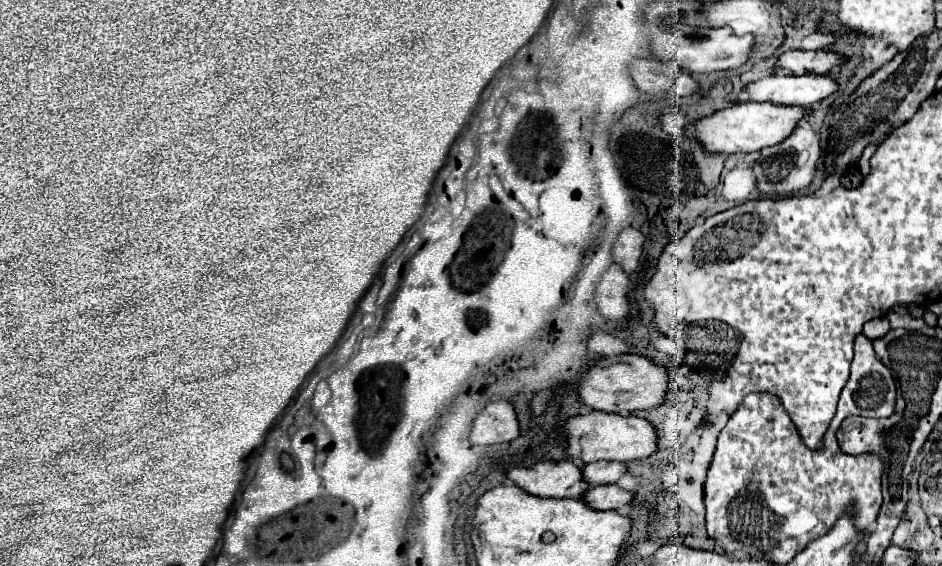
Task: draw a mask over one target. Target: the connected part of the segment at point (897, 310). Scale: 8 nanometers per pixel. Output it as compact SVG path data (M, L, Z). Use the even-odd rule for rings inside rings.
M896 305L889 310L887 318L891 329L904 328L908 331L918 331L925 326L922 318L913 318L905 306Z

